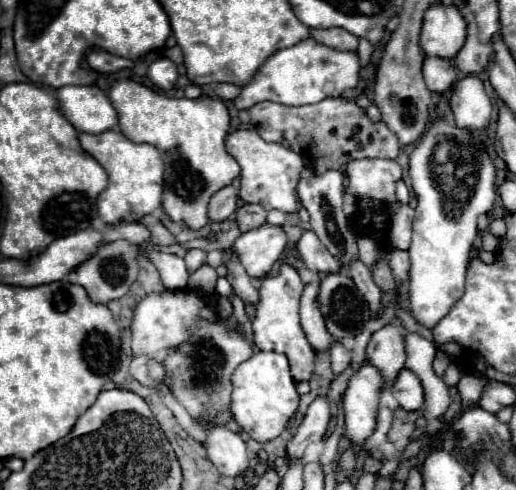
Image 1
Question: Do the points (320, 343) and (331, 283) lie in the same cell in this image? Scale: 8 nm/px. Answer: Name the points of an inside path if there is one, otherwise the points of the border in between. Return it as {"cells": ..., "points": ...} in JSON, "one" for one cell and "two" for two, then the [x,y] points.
{"cells":"two","points":[[323,275],[317,301],[323,321],[326,323],[326,330],[333,336],[334,340]]}

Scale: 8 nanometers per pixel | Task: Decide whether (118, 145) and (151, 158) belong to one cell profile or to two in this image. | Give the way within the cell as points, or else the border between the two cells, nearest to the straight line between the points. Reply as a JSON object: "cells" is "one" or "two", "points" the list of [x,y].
{"cells":"one","points":[[135,157]]}

